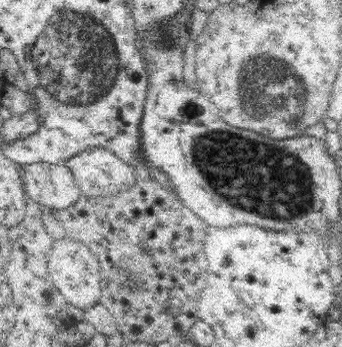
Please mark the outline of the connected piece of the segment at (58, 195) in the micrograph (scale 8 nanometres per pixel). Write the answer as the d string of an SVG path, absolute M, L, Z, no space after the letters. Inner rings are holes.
M34 163L23 166L22 181L25 193L34 203L42 203L46 208L62 209L62 207L70 207L74 203L74 199L81 197L81 191L76 189L76 181L71 171L62 164Z

